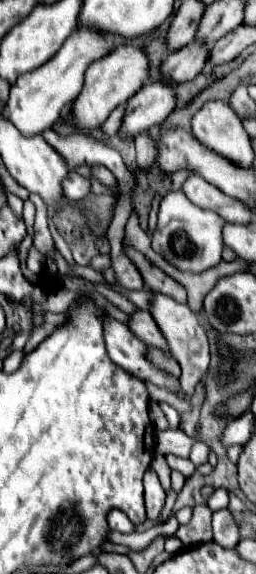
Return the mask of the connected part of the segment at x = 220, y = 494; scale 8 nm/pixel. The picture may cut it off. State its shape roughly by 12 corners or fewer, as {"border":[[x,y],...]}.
{"border":[[215,489],[209,497],[209,509],[217,511],[229,505],[229,491]]}

